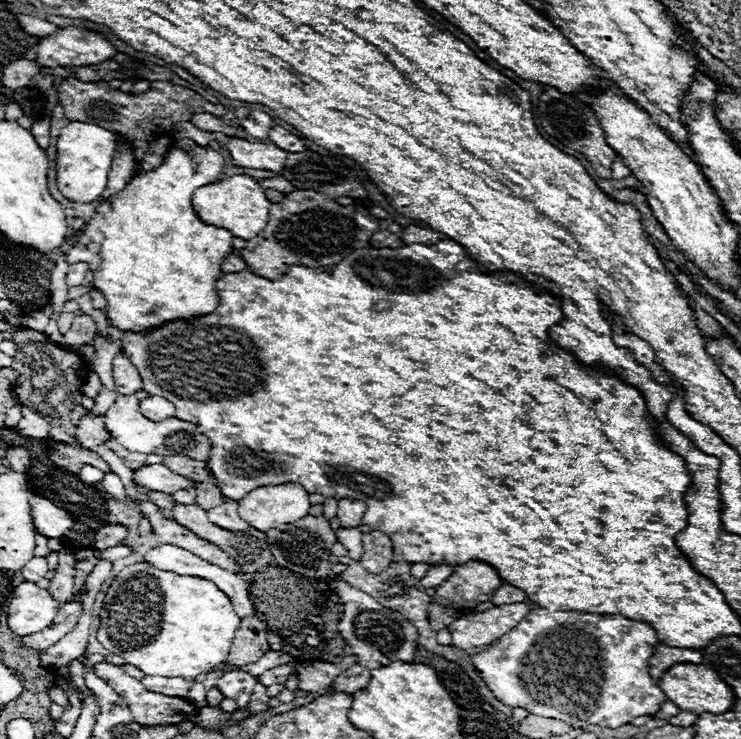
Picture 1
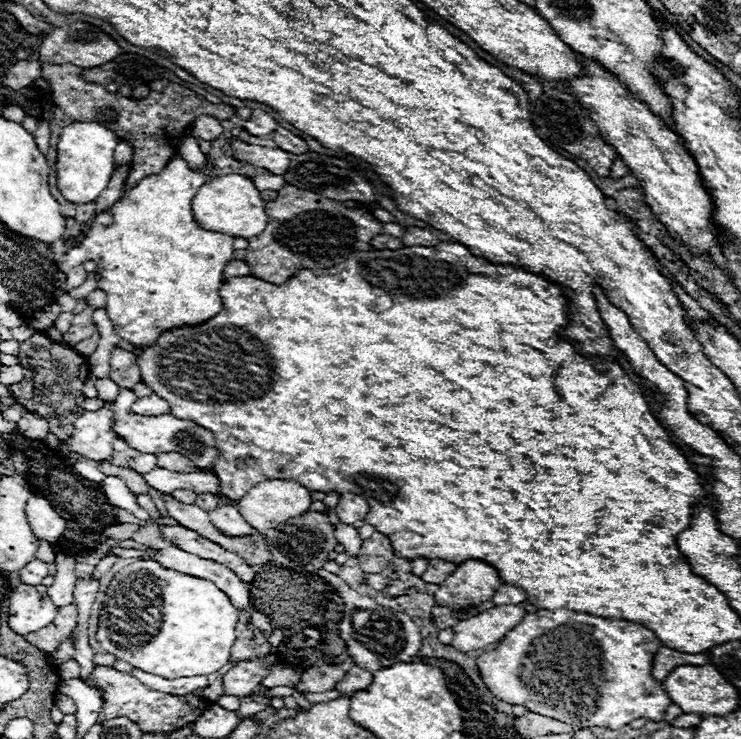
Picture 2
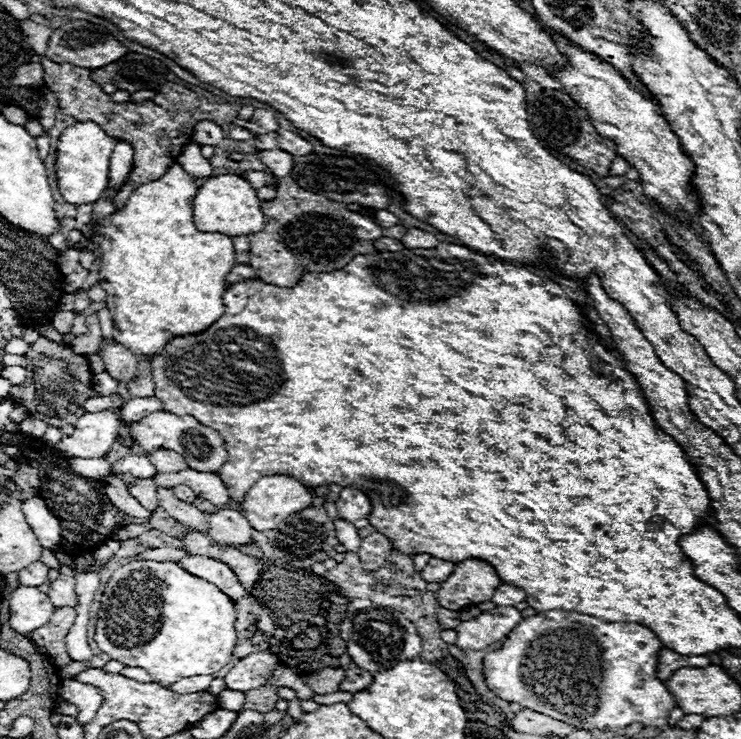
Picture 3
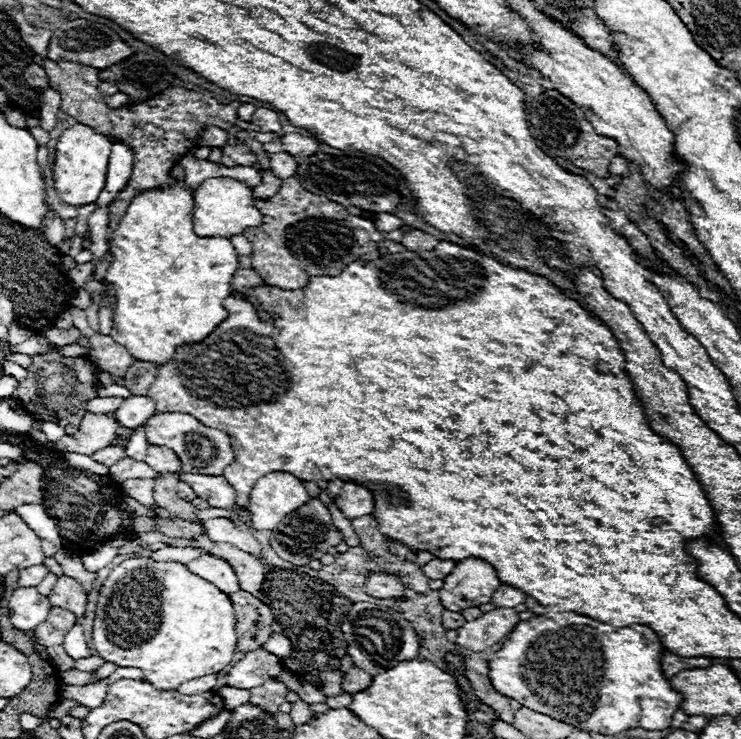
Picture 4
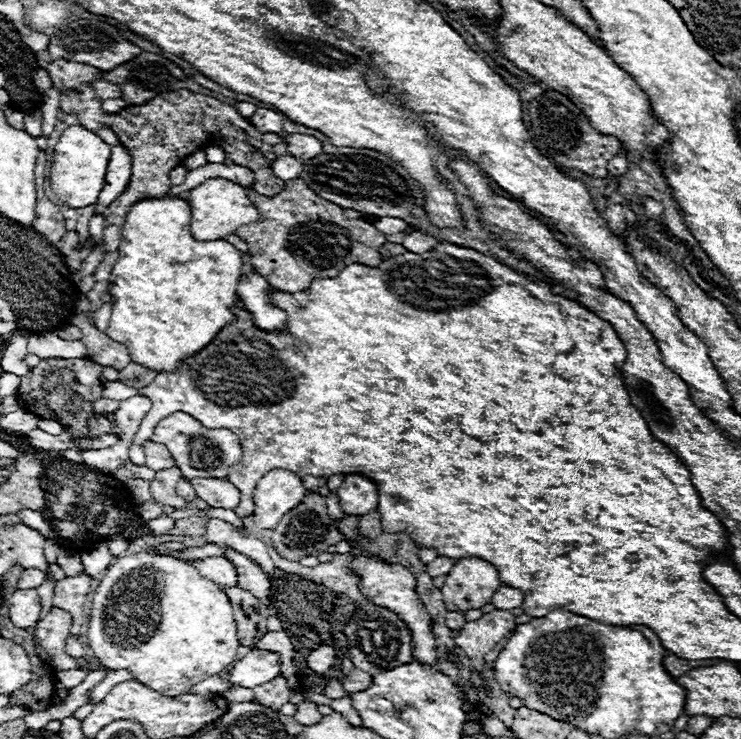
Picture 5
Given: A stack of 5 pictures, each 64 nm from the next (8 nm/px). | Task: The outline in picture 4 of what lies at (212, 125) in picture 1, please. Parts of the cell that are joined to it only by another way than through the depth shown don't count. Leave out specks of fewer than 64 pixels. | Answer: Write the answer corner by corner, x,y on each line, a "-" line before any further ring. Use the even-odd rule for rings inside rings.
208,128
204,132
200,132
200,146
224,146
228,140
228,134
222,128

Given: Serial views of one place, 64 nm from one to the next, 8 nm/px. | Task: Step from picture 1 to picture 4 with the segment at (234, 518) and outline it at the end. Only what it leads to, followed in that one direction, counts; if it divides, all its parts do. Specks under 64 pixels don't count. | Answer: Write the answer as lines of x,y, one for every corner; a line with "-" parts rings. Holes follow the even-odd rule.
210,518
204,522
204,532
214,542
226,542
234,544
236,548
242,548
244,552
250,552
252,556
266,562
262,556
260,542
252,536
250,528
242,520
228,520
228,518

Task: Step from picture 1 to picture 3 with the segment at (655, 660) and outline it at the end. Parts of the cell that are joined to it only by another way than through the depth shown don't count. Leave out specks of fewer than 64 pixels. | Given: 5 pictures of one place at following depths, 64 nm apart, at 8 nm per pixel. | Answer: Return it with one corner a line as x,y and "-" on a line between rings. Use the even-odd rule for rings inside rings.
662,648
658,656
658,676
660,680
668,680
680,668
704,668
710,664
708,656
682,656
668,648

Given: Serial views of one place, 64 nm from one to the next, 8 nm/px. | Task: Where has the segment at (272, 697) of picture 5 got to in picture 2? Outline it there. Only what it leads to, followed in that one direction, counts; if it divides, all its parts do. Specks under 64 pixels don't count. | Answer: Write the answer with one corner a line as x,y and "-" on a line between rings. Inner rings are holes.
252,692
252,696
246,696
240,704
240,708
236,710
236,716
240,718
246,718
246,716
254,716
266,708
270,708
270,700
272,696
266,692
266,694
258,694
258,692

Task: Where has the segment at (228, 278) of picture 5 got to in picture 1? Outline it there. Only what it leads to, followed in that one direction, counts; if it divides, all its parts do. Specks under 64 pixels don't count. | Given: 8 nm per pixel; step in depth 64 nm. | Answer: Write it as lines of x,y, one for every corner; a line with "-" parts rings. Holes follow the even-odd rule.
174,142
166,160
154,172
132,176
124,190
102,202
88,220
86,230
76,246
66,254
66,262
82,260
94,270
94,286
106,296
106,314
120,332
150,332
172,320
200,318
218,308
216,280
222,274
220,266
232,254
234,236
228,230
206,226
192,208
192,194
196,188
222,178
222,156
212,148
200,148
186,154

